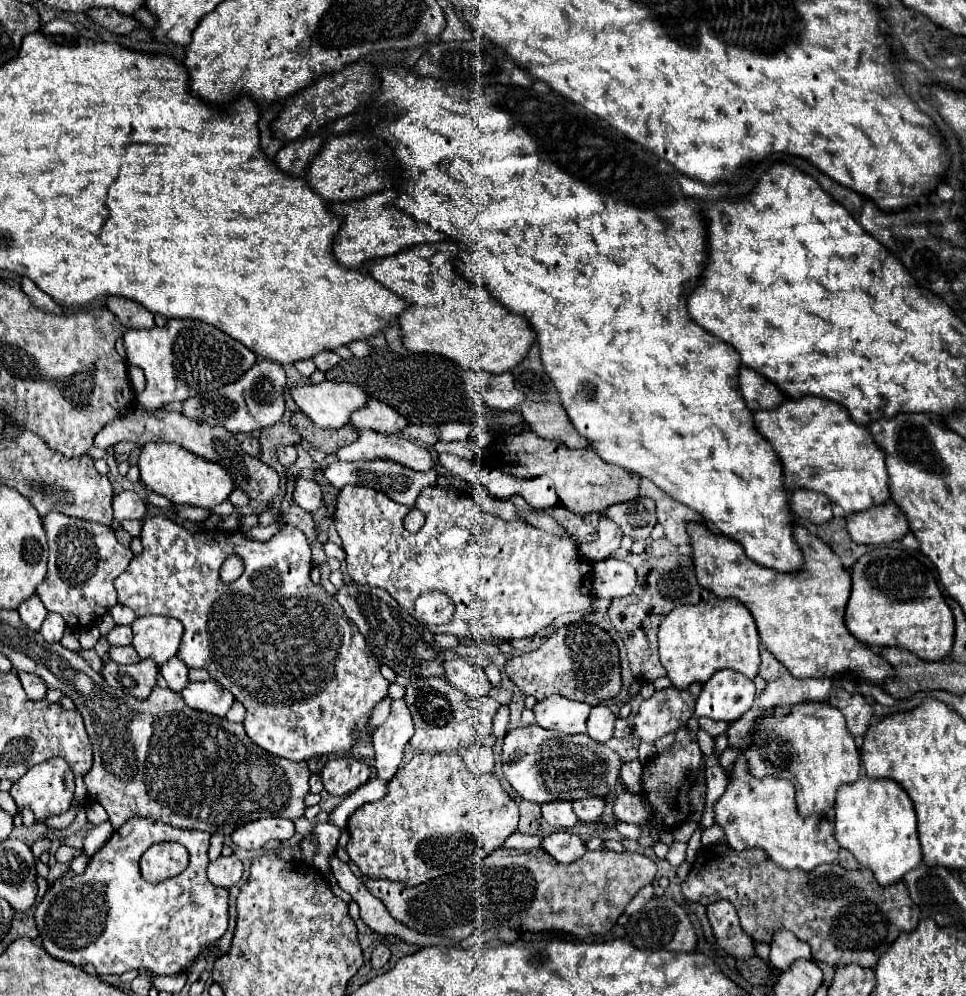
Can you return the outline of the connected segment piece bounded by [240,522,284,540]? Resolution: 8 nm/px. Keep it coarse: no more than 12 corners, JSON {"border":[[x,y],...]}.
{"border":[[282,524],[272,526],[252,526],[240,528],[240,532],[248,538],[268,540]]}

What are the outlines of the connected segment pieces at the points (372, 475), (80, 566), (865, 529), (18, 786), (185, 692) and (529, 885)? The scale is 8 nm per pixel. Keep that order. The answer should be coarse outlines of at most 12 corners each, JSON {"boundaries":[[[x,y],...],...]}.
{"boundaries":[[[392,460],[332,462],[336,486],[368,486],[414,504],[438,472],[414,472]],[[50,512],[36,594],[68,626],[118,602],[134,554],[98,522]],[[890,500],[850,514],[856,544],[896,542],[910,532]],[[66,760],[30,768],[12,788],[20,806],[42,822],[62,814],[74,798]],[[214,678],[188,682],[180,694],[190,708],[226,716],[234,696]],[[498,848],[418,886],[368,878],[394,920],[604,934],[656,862]]]}

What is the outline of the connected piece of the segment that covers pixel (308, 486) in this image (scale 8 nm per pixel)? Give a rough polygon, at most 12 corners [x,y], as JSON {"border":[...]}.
{"border":[[296,478],[294,502],[314,514],[322,504],[322,488]]}

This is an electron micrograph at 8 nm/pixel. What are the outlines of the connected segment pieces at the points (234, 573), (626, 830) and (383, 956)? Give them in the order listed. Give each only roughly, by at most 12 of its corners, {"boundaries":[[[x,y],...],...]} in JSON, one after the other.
{"boundaries":[[[232,555],[220,569],[224,583],[236,580],[244,571],[242,560]],[[616,820],[616,828],[624,838],[638,840],[642,836],[636,824]],[[378,944],[372,952],[372,968],[390,960],[390,948]]]}

